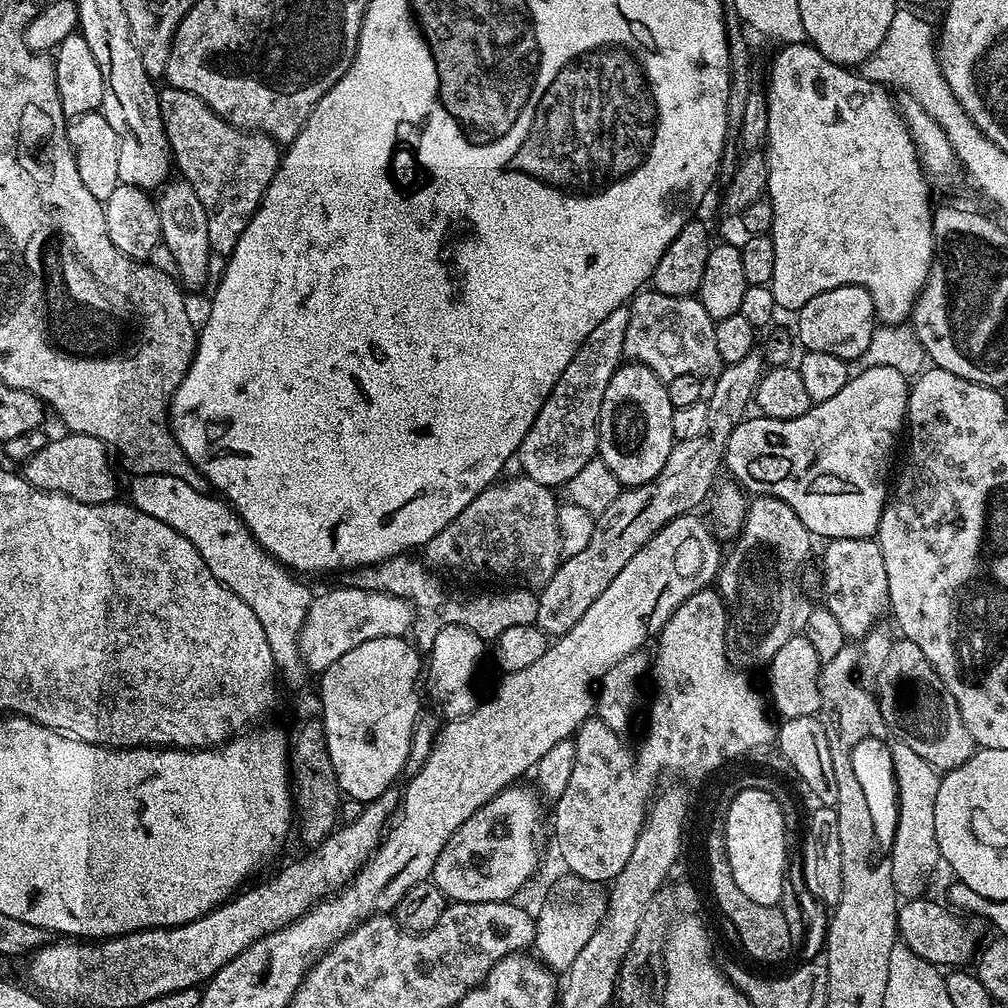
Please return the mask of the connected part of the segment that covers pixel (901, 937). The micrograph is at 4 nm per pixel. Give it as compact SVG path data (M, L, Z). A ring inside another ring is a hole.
M905 899L897 907L896 930L899 943L914 950L918 958L926 958L926 962L937 966L971 965L977 959L978 949L982 944L982 939L980 940L981 921L976 918L965 918L949 910L943 903L942 905L935 904L934 901L926 899Z

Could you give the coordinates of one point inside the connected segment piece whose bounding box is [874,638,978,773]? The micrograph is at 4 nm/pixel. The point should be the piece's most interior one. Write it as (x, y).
(915, 705)

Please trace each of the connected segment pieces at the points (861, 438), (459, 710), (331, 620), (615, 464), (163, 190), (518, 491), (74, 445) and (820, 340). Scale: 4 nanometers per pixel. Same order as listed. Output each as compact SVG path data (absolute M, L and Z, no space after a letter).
M870 366L869 368L859 369L855 374L849 375L846 386L842 386L842 390L838 390L838 394L834 394L834 398L826 398L826 402L821 404L813 403L812 409L806 414L802 414L802 418L779 420L763 414L755 414L756 416L749 415L741 420L738 426L734 426L734 434L730 434L730 438L724 447L723 467L726 469L726 472L728 468L729 474L733 476L729 477L745 493L758 496L773 496L782 502L786 502L790 506L790 510L794 510L794 514L798 514L798 518L802 518L802 522L808 527L813 537L820 538L820 536L824 536L823 539L825 541L837 540L838 538L875 537L876 532L880 529L880 519L884 513L884 505L887 504L890 495L888 467L892 464L892 451L896 448L896 439L899 436L901 439L902 433L906 428L909 391L909 377L898 374L898 370L893 370L890 366Z
M446 626L438 630L438 638L434 638L434 646L430 649L426 660L426 680L428 676L428 692L434 703L440 707L445 721L457 720L470 714L480 704L480 680L476 675L480 672L480 663L486 660L486 642L465 628Z
M345 586L345 588L332 588L329 592L313 595L312 605L306 614L306 622L300 631L300 657L308 667L309 673L322 674L346 650L354 650L354 646L362 646L362 642L370 642L370 638L394 638L395 636L407 637L412 627L414 613L408 601L398 598L394 594L362 590Z
M635 362L621 363L615 374L610 378L602 397L599 423L599 459L610 466L614 478L624 486L635 486L650 482L666 466L666 458L670 458L673 446L672 438L672 403L665 381L655 376L644 364Z
M183 178L169 179L159 189L156 209L160 219L160 238L163 247L168 247L172 260L176 263L175 275L185 289L200 288L208 280L208 256L212 252L210 234L206 230L206 210L202 210L202 202L198 202L198 194Z
M517 474L505 484L497 482L479 492L474 502L470 502L470 506L466 506L466 510L454 518L454 522L430 538L430 542L422 549L423 559L433 570L449 568L452 572L493 572L496 576L517 576L520 582L528 586L542 586L556 573L556 567L562 559L558 534L558 499L555 495L557 493L553 489L523 474Z
M63 434L57 438L49 439L46 446L42 446L42 450L38 450L38 454L34 454L34 458L23 461L22 475L24 479L29 480L35 488L41 488L44 492L57 492L63 496L74 498L78 502L86 502L87 504L107 504L115 501L116 496L116 476L112 473L112 464L108 461L110 457L110 449L98 438L90 438L86 434Z
M847 284L826 290L810 302L798 309L796 328L800 331L800 340L809 352L834 354L834 358L842 358L854 362L870 346L870 334L878 327L876 307L870 294L860 284Z

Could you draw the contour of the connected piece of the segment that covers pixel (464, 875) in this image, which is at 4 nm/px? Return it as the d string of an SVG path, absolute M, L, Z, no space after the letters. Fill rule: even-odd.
M513 786L505 788L491 800L486 802L462 825L446 842L442 854L438 854L436 865L431 874L432 883L442 890L449 901L465 904L466 902L498 902L511 901L512 896L536 872L536 863L540 860L540 852L536 849L536 839L540 836L540 804L537 793L528 788Z

